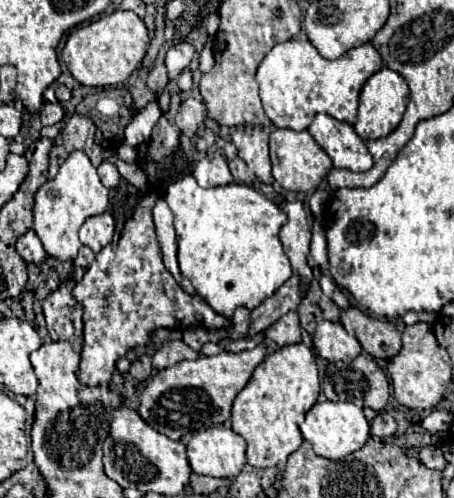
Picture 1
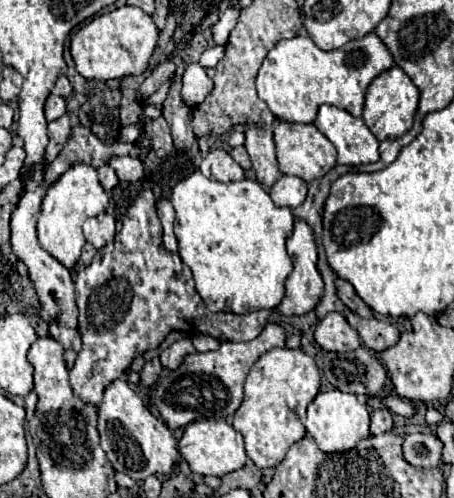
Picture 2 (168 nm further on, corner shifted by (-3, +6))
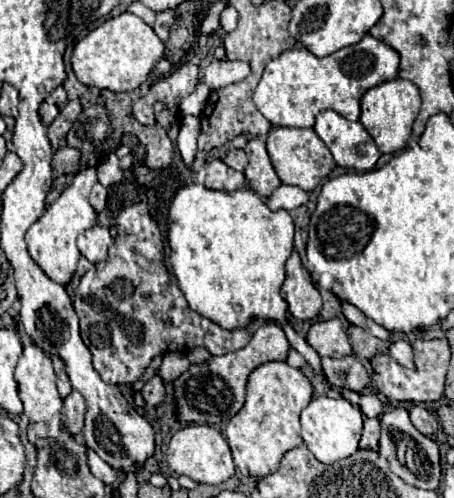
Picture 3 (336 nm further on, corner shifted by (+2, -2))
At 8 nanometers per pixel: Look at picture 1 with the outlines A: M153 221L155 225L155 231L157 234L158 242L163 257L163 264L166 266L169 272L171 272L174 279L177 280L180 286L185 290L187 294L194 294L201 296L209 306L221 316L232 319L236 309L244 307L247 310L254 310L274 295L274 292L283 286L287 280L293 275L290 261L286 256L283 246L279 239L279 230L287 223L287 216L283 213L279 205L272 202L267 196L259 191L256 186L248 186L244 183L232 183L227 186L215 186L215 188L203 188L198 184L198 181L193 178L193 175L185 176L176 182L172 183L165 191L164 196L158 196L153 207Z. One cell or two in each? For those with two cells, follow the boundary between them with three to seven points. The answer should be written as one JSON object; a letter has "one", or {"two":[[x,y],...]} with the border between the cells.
{"A":{"two":[[164,196],[163,198],[172,214],[179,272],[191,284],[195,292]]}}

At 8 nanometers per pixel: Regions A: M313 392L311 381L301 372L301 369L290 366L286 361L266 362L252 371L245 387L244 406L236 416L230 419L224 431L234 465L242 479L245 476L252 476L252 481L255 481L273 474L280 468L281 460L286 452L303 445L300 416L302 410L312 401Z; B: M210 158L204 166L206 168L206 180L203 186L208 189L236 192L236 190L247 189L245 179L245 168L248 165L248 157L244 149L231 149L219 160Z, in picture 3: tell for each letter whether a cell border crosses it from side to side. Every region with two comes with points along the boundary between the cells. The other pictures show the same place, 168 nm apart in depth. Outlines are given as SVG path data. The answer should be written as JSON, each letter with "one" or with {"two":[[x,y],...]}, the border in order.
{"A":"one","B":{"two":[[223,158],[224,162],[242,173]]}}

